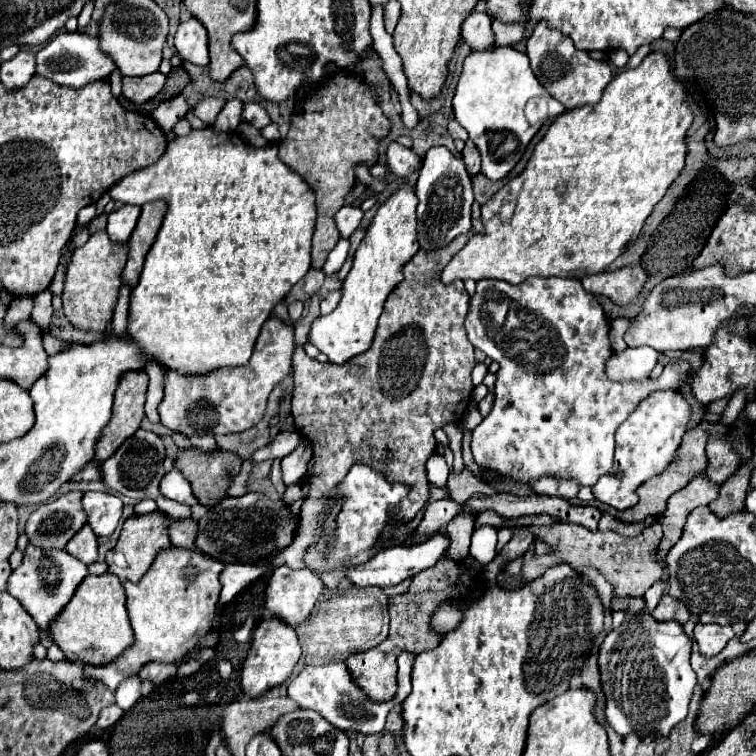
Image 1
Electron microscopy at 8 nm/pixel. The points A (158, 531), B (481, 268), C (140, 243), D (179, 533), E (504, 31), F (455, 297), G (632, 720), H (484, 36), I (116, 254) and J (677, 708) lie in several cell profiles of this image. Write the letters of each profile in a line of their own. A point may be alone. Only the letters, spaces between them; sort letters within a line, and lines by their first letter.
A
B
C
D
E
F
G J
H
I

